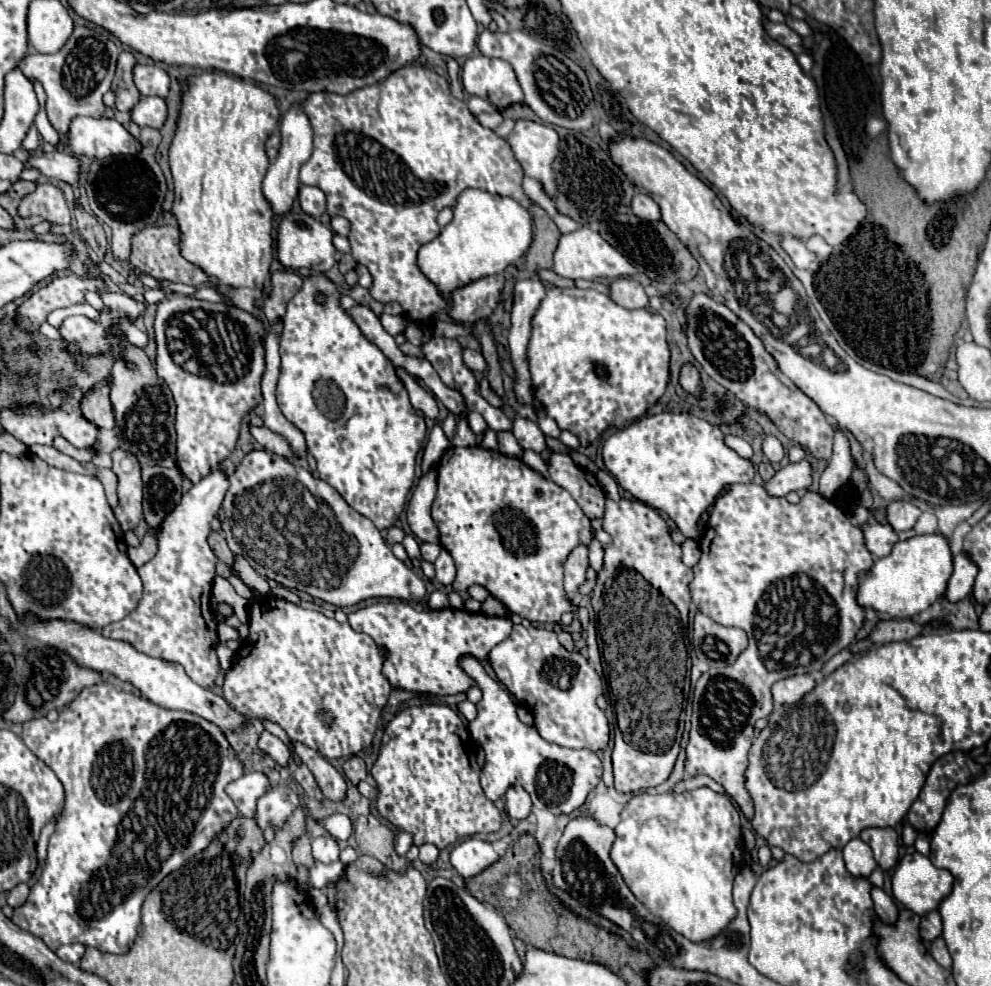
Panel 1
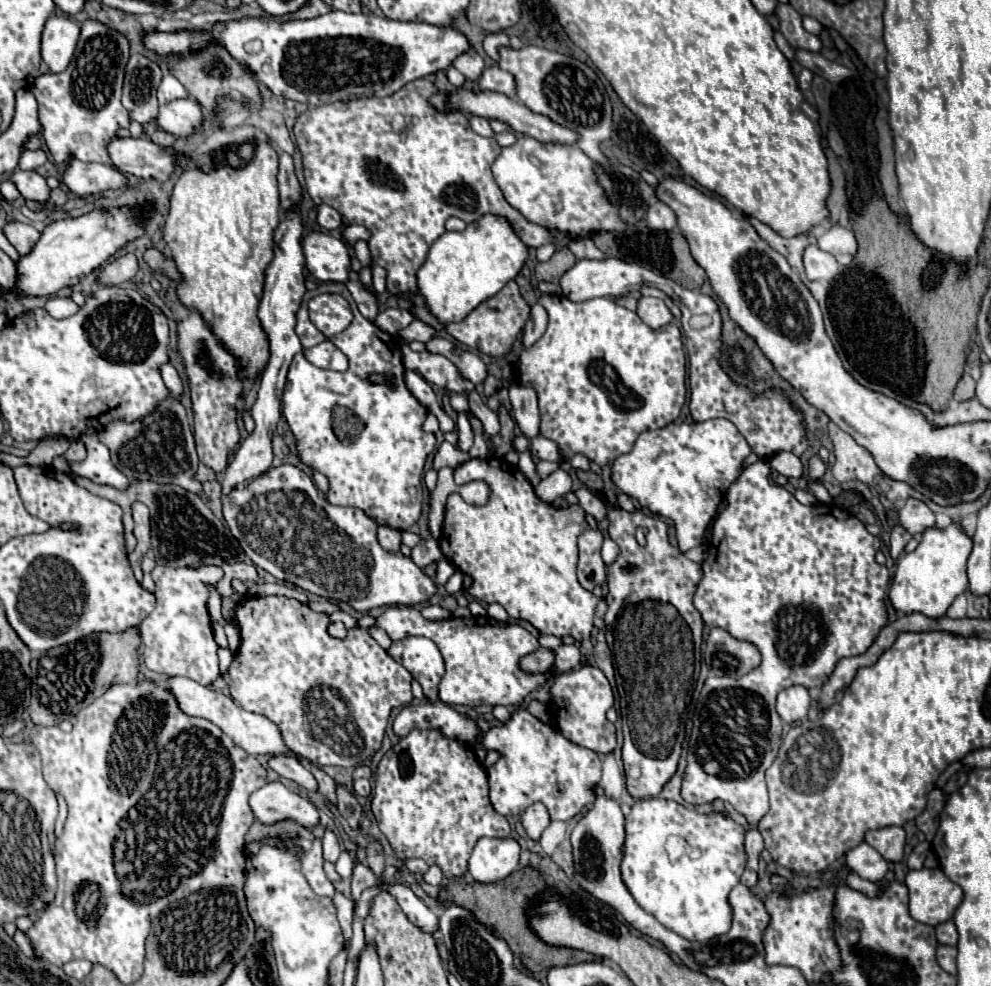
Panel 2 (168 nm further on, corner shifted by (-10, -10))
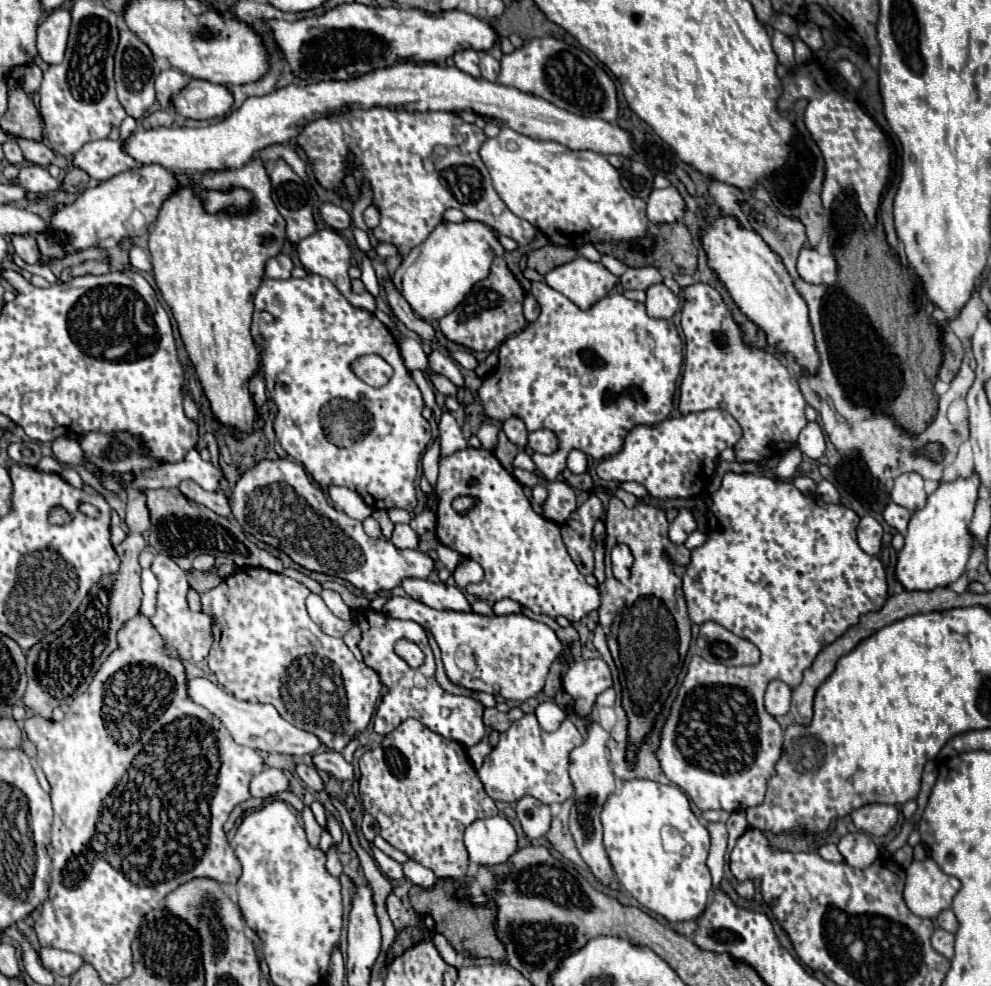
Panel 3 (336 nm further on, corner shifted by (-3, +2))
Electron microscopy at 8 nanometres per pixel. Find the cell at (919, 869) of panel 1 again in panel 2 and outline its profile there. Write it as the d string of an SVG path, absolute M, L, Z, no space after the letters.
M942 869L908 871L904 883L910 893L910 915L926 925L940 925L952 919L962 901L962 889Z

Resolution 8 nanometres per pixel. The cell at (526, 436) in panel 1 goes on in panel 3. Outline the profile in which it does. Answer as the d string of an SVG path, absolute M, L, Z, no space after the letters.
M539 429L529 435L529 447L537 453L553 453L559 449L559 441L549 429Z

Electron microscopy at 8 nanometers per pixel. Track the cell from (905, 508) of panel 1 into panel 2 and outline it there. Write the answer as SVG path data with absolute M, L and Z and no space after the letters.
M908 499L900 509L900 525L914 537L920 537L926 529L934 527L934 513L916 499Z

